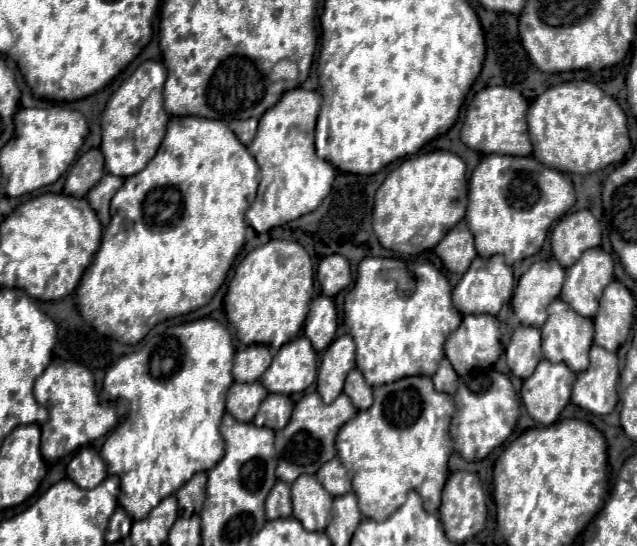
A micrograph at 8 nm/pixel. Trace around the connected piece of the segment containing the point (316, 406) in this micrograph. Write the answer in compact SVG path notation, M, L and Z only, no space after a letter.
M318 393L304 395L294 407L290 423L282 431L276 431L276 451L278 451L276 477L280 481L292 483L302 473L310 473L310 475L316 473L326 461L330 461L336 455L336 447L334 447L336 433L346 421L352 419L352 415L356 415L356 409L348 399L348 395L344 393L330 405L326 405Z

